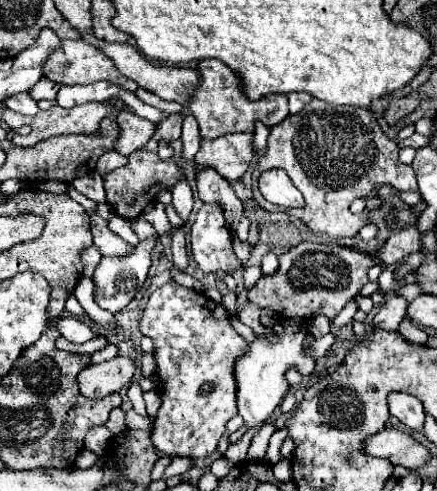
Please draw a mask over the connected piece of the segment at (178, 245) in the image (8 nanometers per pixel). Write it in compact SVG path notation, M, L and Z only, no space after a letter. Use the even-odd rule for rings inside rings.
M177 227L173 231L171 251L173 251L173 263L177 265L179 271L183 271L187 267L187 247L185 247L185 231L183 231L183 227Z

